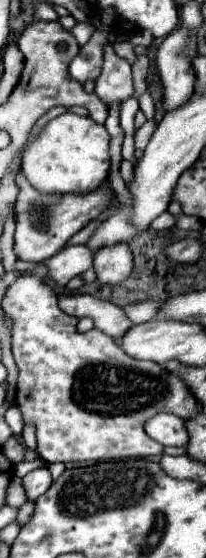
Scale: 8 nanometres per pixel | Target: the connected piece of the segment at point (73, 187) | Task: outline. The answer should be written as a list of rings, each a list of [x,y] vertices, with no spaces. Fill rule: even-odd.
[[[62,114],[50,120],[40,136],[26,148],[22,158],[22,172],[26,180],[40,192],[40,194],[90,194],[98,190],[110,172],[110,136],[102,124],[96,124],[88,116],[76,114]]]

